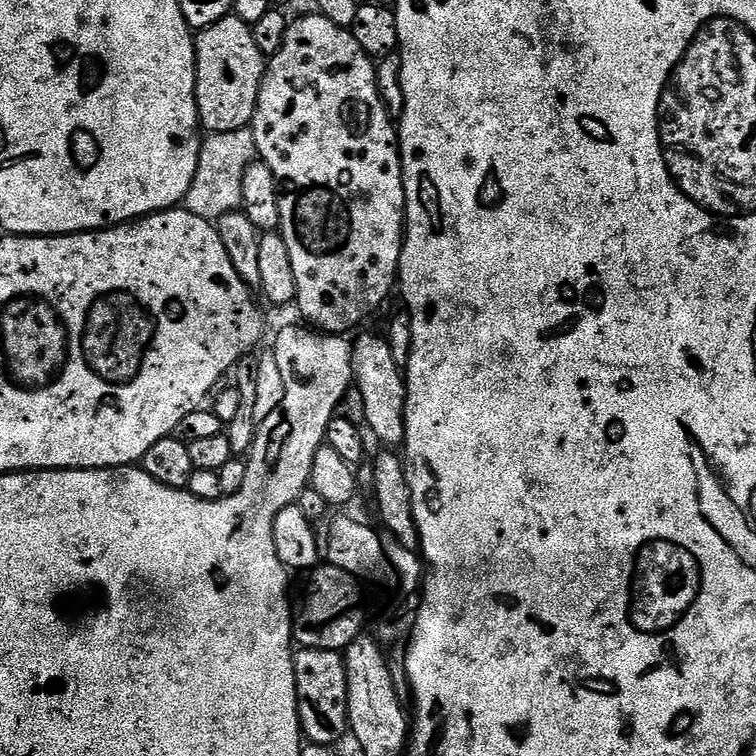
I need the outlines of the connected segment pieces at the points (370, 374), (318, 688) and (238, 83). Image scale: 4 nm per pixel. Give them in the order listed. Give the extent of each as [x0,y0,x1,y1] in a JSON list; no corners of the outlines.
[[352,332,408,449],[292,648,349,744],[195,14,266,133]]

